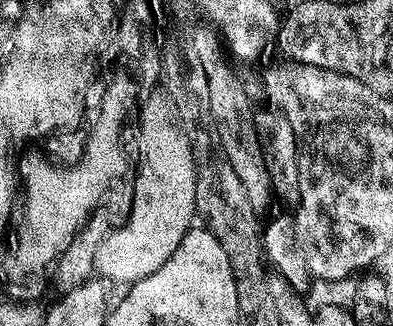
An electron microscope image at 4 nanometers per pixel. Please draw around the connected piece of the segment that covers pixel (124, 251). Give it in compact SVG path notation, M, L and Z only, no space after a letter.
M166 102L156 107L147 107L143 111L143 152L139 155L139 172L134 172L132 189L131 214L126 216L124 227L116 226L101 241L99 256L95 262L95 270L104 280L112 279L115 283L130 285L149 277L149 273L157 273L165 261L181 245L181 237L191 230L195 213L195 166L193 153L189 149L189 141L183 130L179 128L174 111Z

